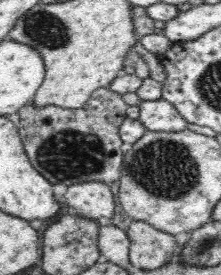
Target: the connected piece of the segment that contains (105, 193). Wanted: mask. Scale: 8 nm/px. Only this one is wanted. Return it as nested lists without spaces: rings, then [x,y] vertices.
[[[102,181],[76,182],[68,187],[64,201],[78,217],[98,222],[102,217],[112,219],[116,203],[110,186]]]

